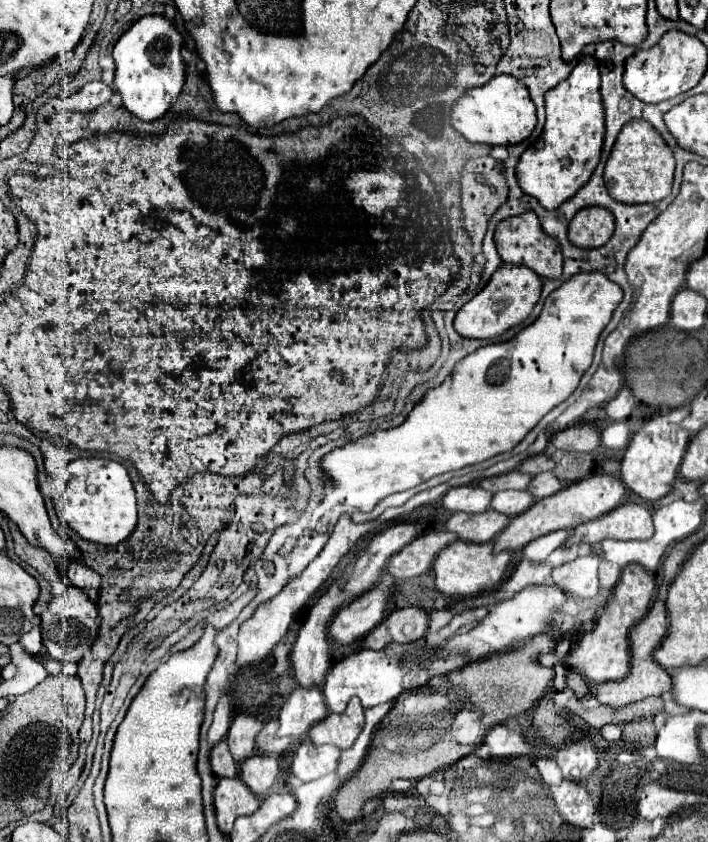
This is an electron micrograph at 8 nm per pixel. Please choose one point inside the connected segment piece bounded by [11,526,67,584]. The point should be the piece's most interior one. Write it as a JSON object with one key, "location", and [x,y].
{"location":[37,557]}

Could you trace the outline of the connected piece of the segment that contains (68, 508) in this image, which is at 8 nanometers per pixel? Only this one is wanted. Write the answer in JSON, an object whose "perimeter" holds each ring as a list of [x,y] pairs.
{"perimeter":[[[77,458],[67,466],[69,480],[61,494],[53,496],[59,520],[89,542],[117,546],[127,540],[137,526],[135,490],[125,466],[111,458]]]}

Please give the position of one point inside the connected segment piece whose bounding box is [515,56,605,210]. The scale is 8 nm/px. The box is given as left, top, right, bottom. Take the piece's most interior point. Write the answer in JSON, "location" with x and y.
{"location":[573,135]}

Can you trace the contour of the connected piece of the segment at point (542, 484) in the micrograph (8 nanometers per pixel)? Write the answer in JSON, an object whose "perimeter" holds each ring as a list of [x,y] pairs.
{"perimeter":[[[541,472],[531,480],[527,490],[533,492],[537,498],[547,498],[551,494],[557,494],[561,488],[563,484],[557,482],[557,476],[553,472]]]}

